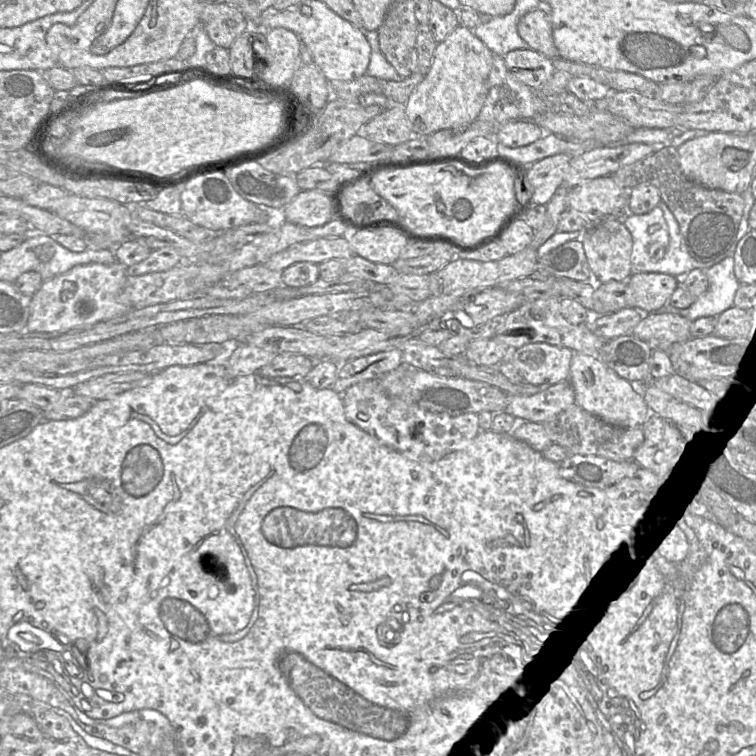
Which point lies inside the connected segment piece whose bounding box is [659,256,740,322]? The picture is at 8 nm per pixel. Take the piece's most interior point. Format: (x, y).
(723, 284)

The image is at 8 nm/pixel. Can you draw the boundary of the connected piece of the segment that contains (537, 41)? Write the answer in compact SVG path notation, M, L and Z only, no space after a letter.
M541 9L527 12L520 19L518 33L528 47L554 59L559 57L552 32L550 15Z

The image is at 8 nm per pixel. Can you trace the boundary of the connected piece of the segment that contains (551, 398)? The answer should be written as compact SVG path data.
M567 379L536 394L509 397L505 411L528 422L545 423L573 404L575 393Z

